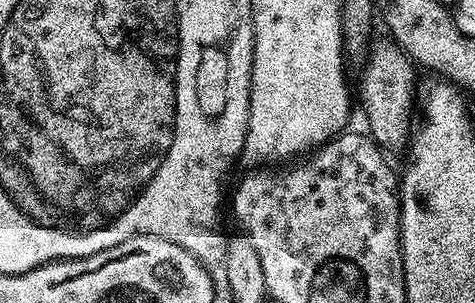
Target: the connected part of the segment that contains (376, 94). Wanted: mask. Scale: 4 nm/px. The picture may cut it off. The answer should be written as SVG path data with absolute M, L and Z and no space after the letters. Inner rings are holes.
M374 40L361 69L361 109L365 112L367 132L382 150L390 154L406 148L415 125L413 100L417 97L417 73L407 54L392 40ZM417 72L417 73L416 73ZM390 149L390 150L389 150Z

